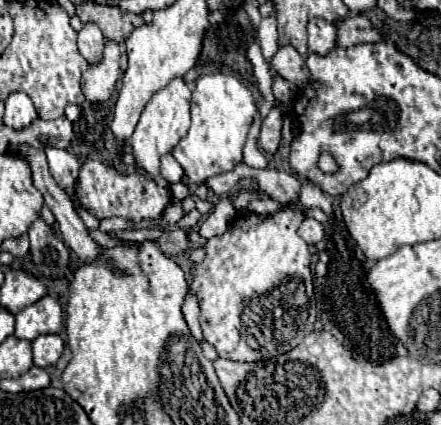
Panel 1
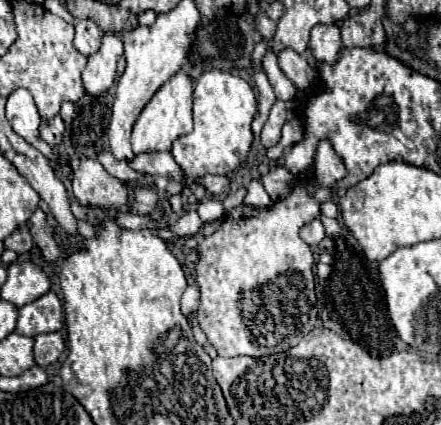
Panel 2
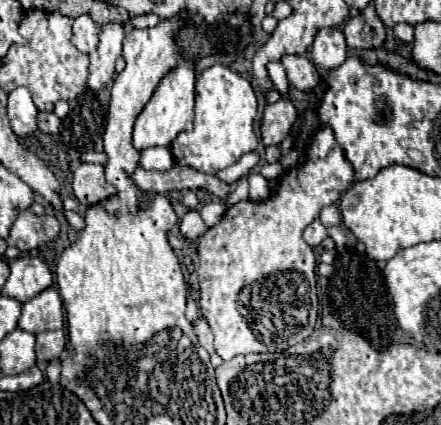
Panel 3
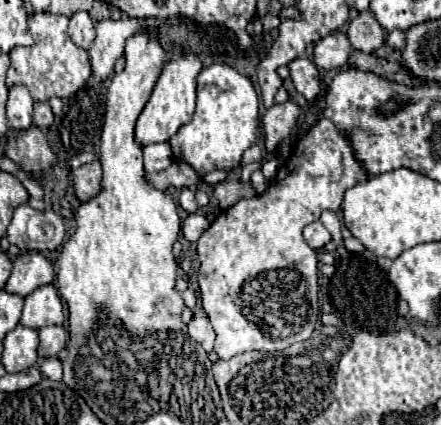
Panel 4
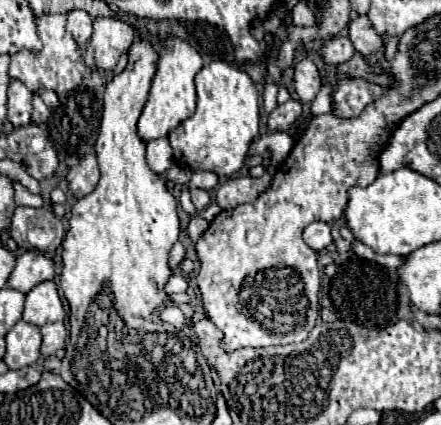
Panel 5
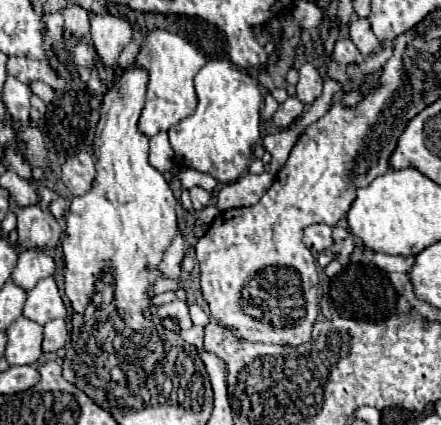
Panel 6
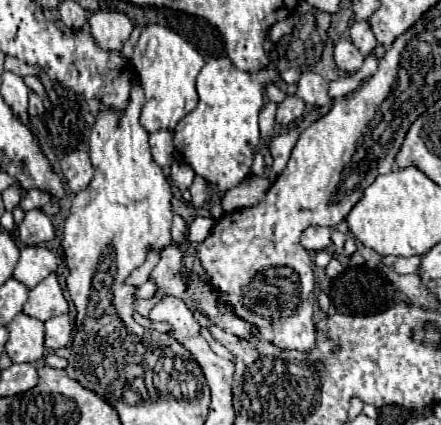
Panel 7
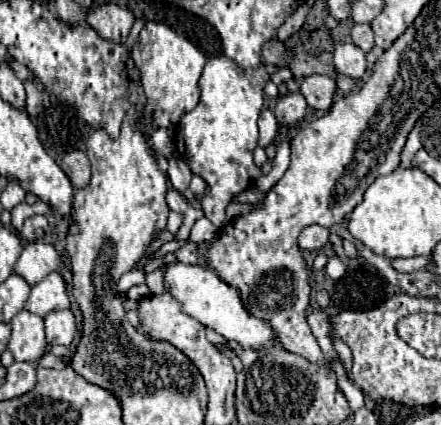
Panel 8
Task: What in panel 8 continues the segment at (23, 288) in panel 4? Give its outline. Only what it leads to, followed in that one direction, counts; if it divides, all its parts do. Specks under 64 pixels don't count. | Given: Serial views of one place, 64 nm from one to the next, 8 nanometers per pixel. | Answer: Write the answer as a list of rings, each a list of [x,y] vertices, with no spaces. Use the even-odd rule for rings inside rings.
[[[28,242],[16,262],[16,274],[22,276],[30,286],[44,280],[50,272],[58,270],[60,256],[52,244],[46,242]]]

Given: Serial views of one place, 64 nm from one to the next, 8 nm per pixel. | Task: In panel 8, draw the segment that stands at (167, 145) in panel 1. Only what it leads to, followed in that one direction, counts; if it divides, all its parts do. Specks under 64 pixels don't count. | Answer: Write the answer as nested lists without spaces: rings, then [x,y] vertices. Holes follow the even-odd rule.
[[[148,22],[142,28],[140,38],[130,54],[134,58],[136,68],[140,70],[142,88],[146,94],[146,112],[152,116],[150,126],[152,128],[176,126],[182,114],[190,112],[200,100],[198,80],[206,64],[206,56],[192,42],[178,36],[168,26],[156,22]]]

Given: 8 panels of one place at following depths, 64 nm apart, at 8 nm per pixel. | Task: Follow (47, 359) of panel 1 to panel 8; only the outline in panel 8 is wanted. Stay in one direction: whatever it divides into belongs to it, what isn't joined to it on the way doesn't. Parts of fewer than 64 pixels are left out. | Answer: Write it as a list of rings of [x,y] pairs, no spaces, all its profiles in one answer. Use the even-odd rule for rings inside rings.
[[[56,310],[46,316],[46,342],[50,346],[62,344],[70,346],[76,334],[76,322],[74,314],[70,310]]]

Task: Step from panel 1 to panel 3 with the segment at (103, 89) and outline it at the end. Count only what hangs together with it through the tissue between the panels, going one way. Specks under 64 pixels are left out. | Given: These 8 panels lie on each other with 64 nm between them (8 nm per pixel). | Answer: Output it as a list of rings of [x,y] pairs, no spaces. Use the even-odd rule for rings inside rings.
[[[106,24],[100,28],[100,44],[98,50],[90,52],[88,66],[88,88],[102,90],[114,80],[114,64],[116,58],[122,56],[122,40],[124,40],[122,24]]]

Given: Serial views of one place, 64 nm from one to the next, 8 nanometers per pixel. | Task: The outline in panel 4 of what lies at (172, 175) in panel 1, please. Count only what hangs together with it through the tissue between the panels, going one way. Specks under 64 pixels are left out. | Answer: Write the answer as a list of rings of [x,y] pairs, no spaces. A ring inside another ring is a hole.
[[[162,142],[162,144],[150,144],[144,148],[144,170],[146,172],[158,172],[164,170],[172,164],[172,152],[170,152],[170,144]]]

